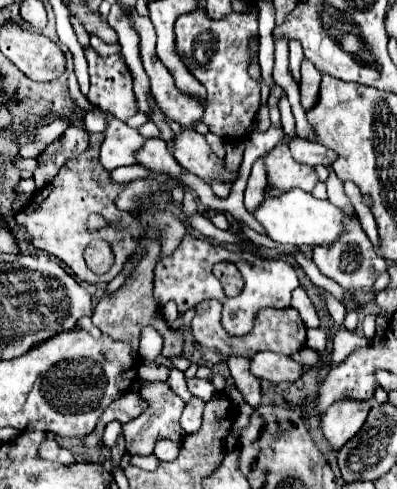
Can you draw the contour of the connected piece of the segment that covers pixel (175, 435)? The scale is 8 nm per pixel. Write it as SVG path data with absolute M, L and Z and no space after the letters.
M150 382L146 386L142 386L138 390L140 398L146 398L146 402L150 402L150 406L146 408L146 414L140 414L134 422L128 422L122 426L124 438L126 438L126 450L130 454L138 454L138 456L150 456L154 452L154 446L158 440L168 438L168 440L176 440L182 442L182 438L186 436L182 426L180 426L180 414L184 408L182 398L170 388L168 382Z

